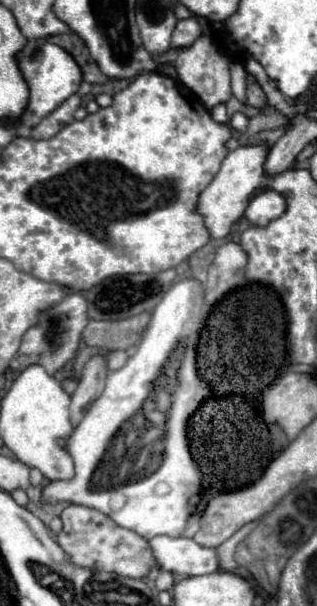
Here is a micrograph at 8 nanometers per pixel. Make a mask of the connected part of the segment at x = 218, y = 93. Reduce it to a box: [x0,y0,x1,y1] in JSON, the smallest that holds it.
[175,35,231,109]

